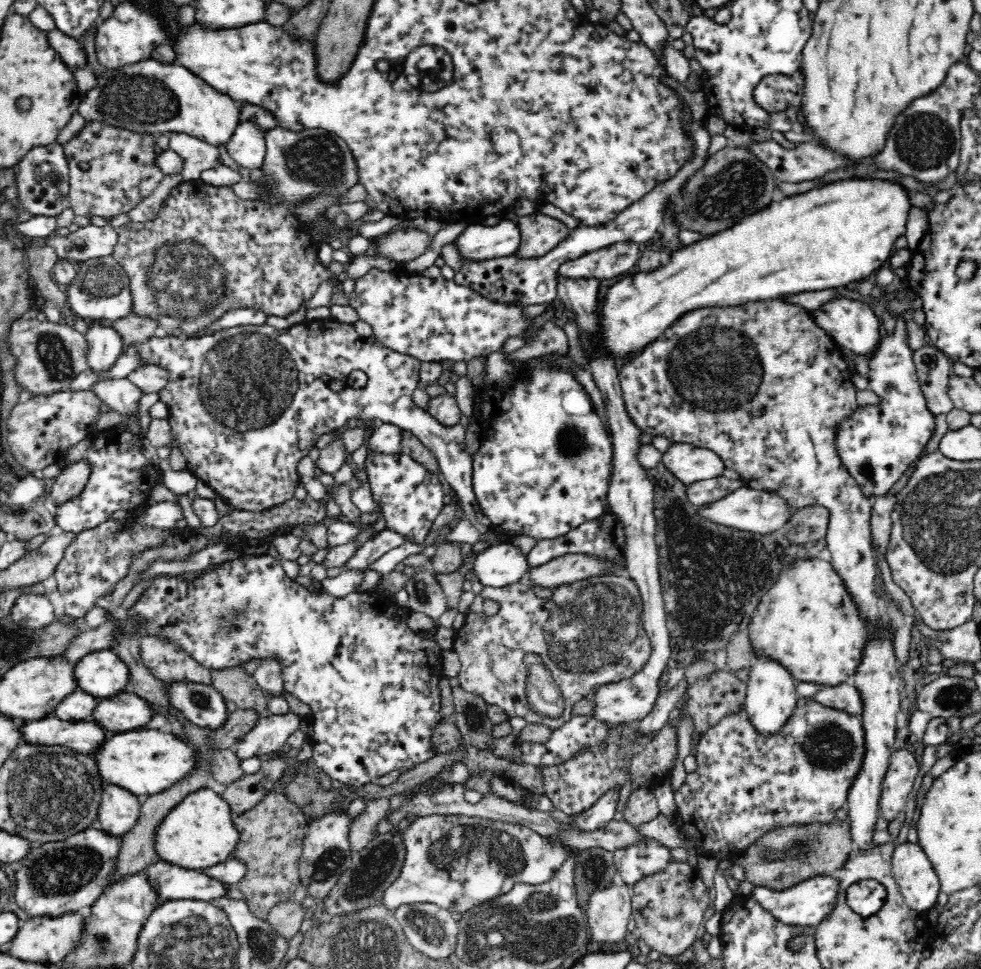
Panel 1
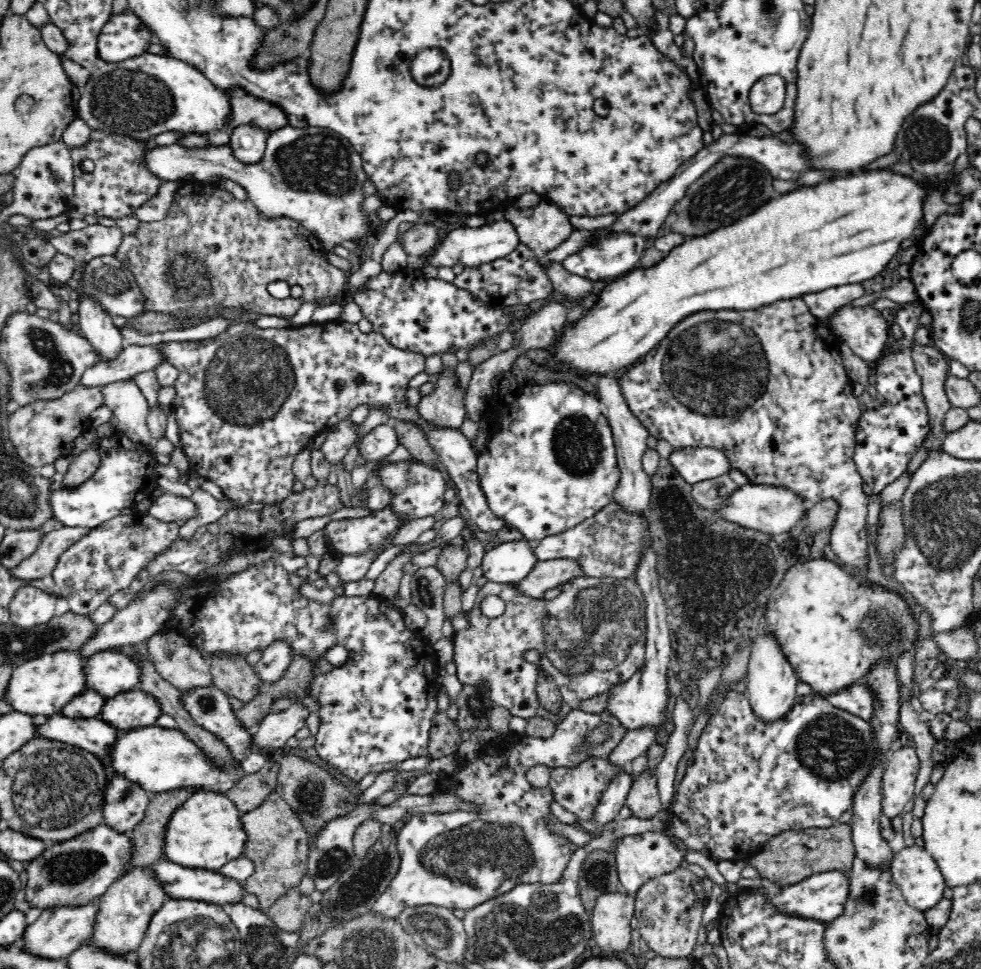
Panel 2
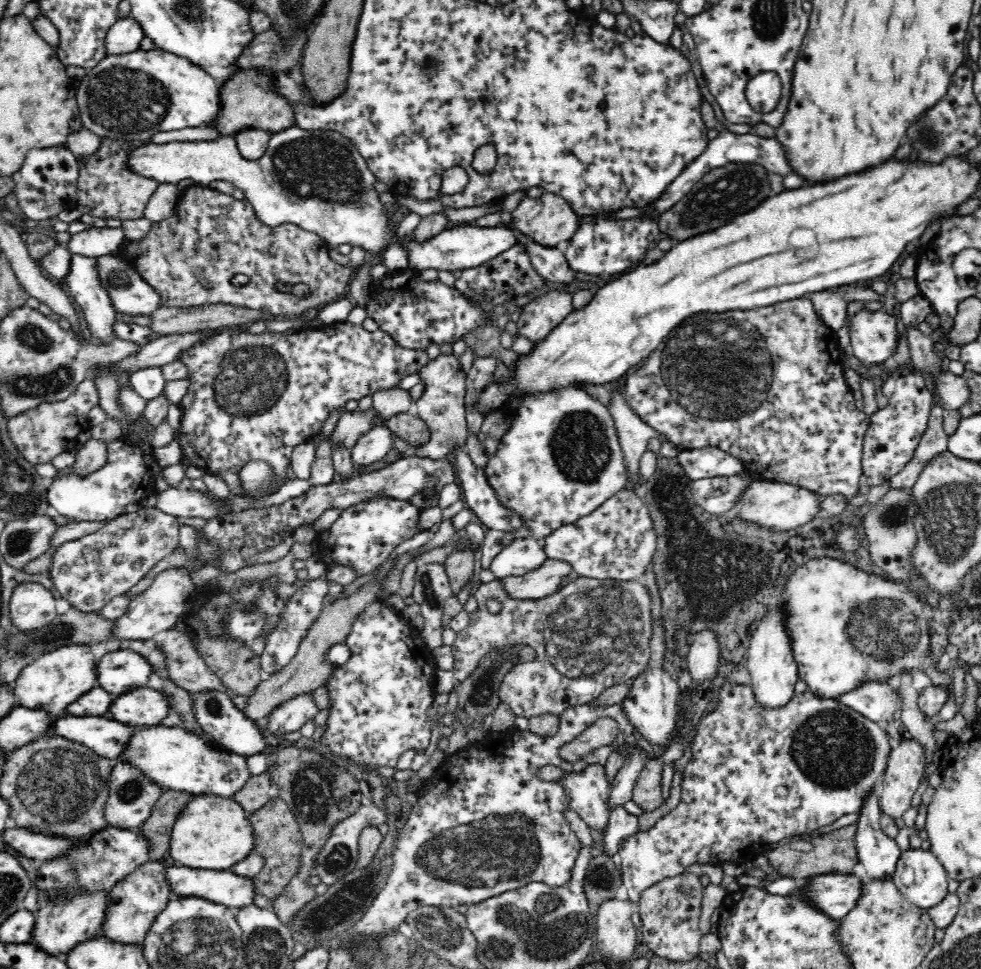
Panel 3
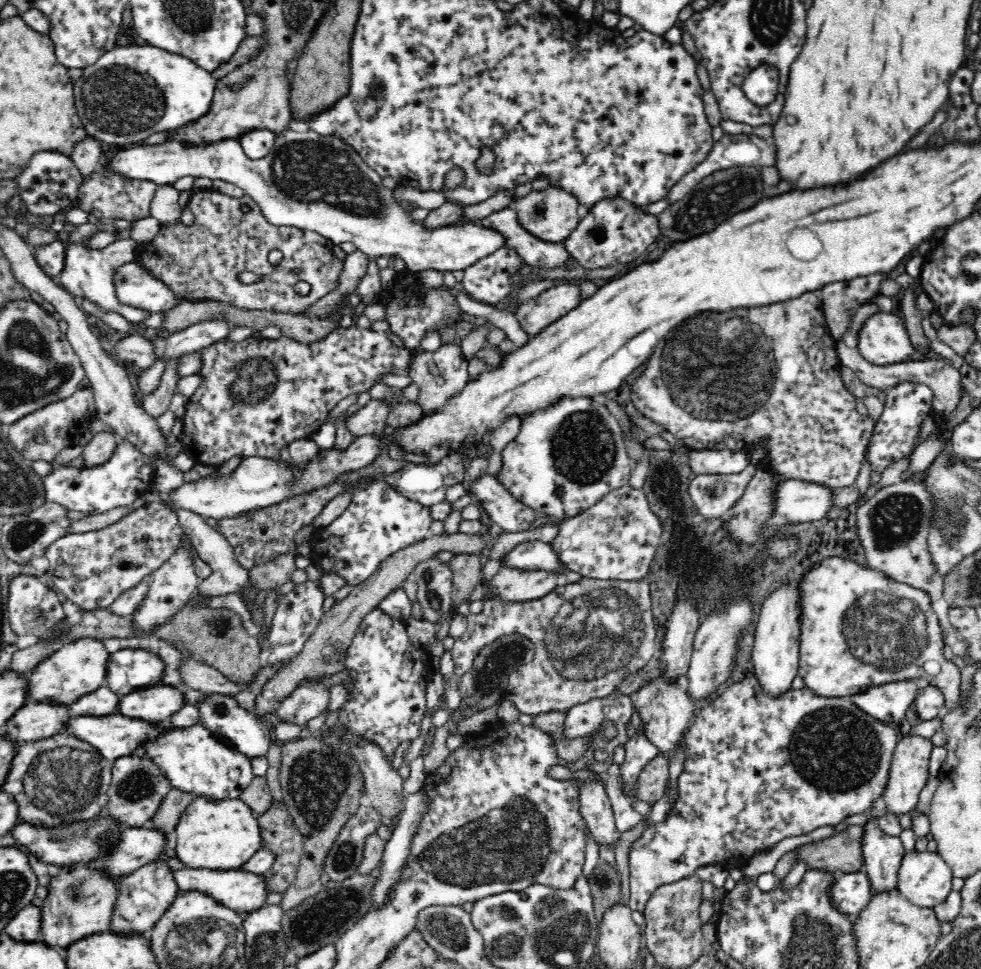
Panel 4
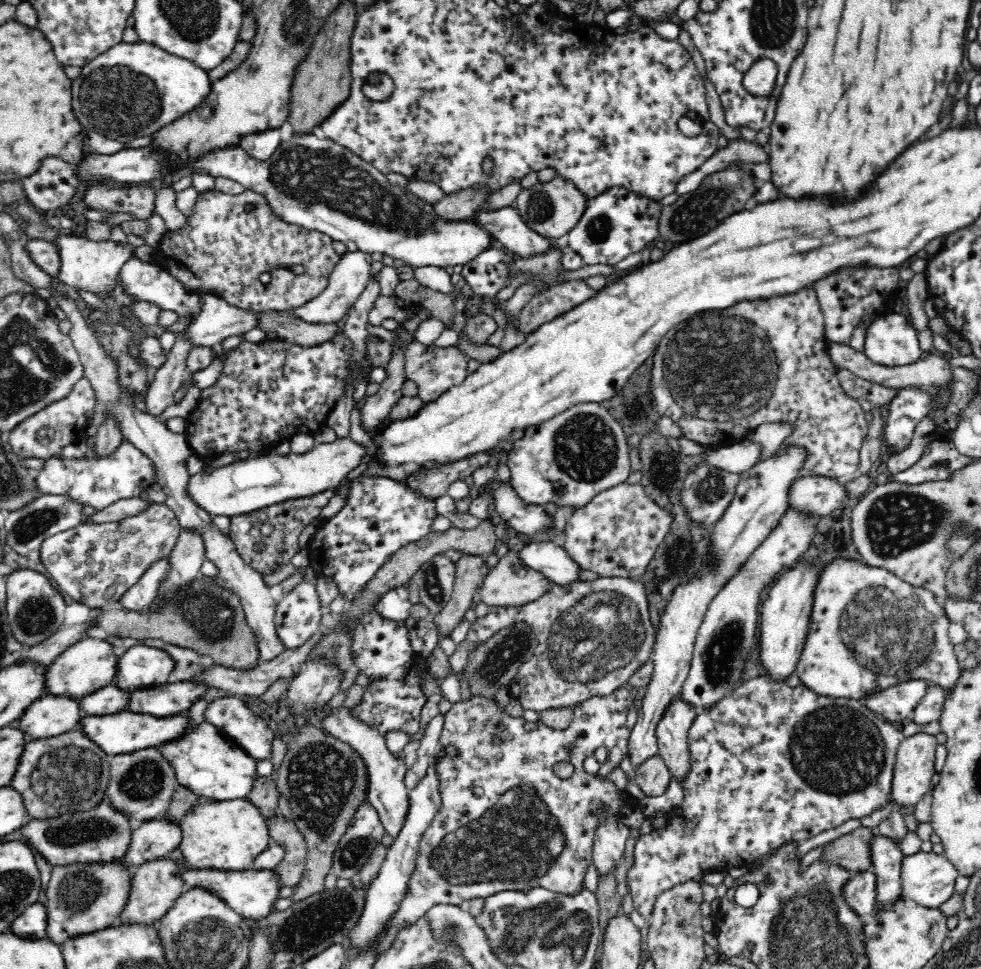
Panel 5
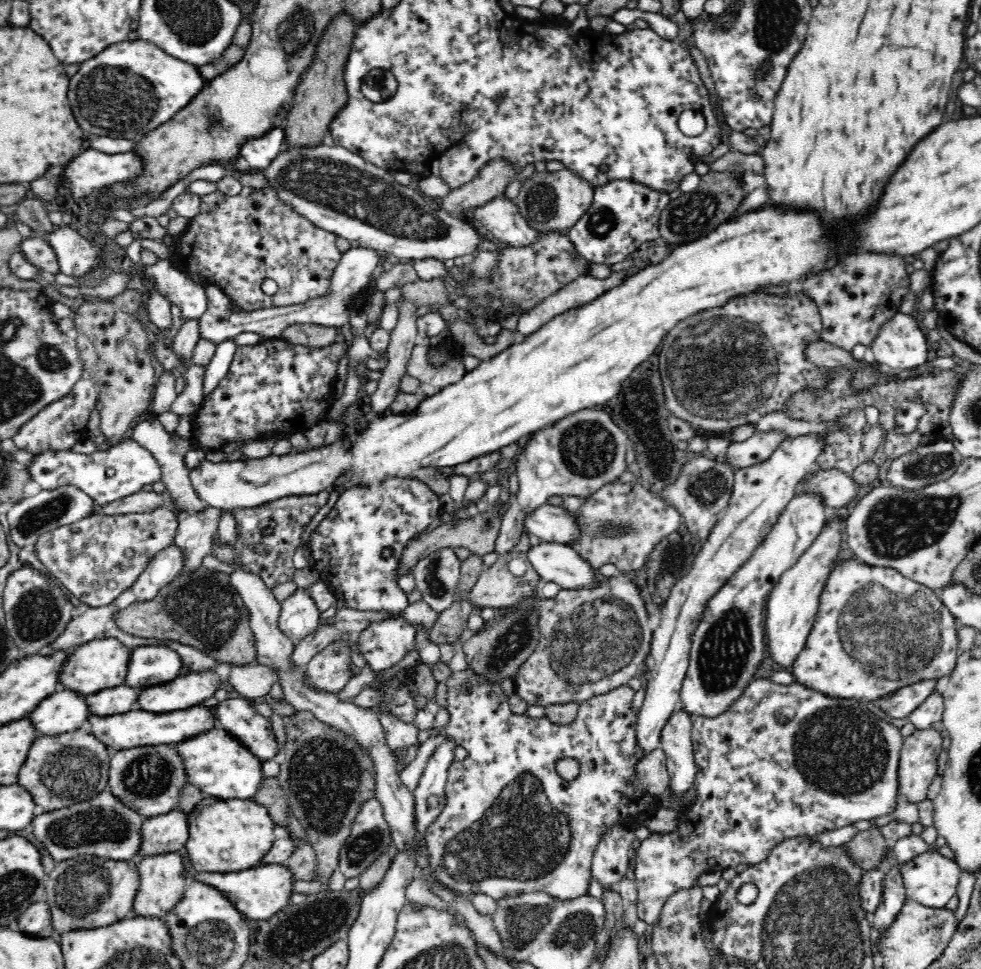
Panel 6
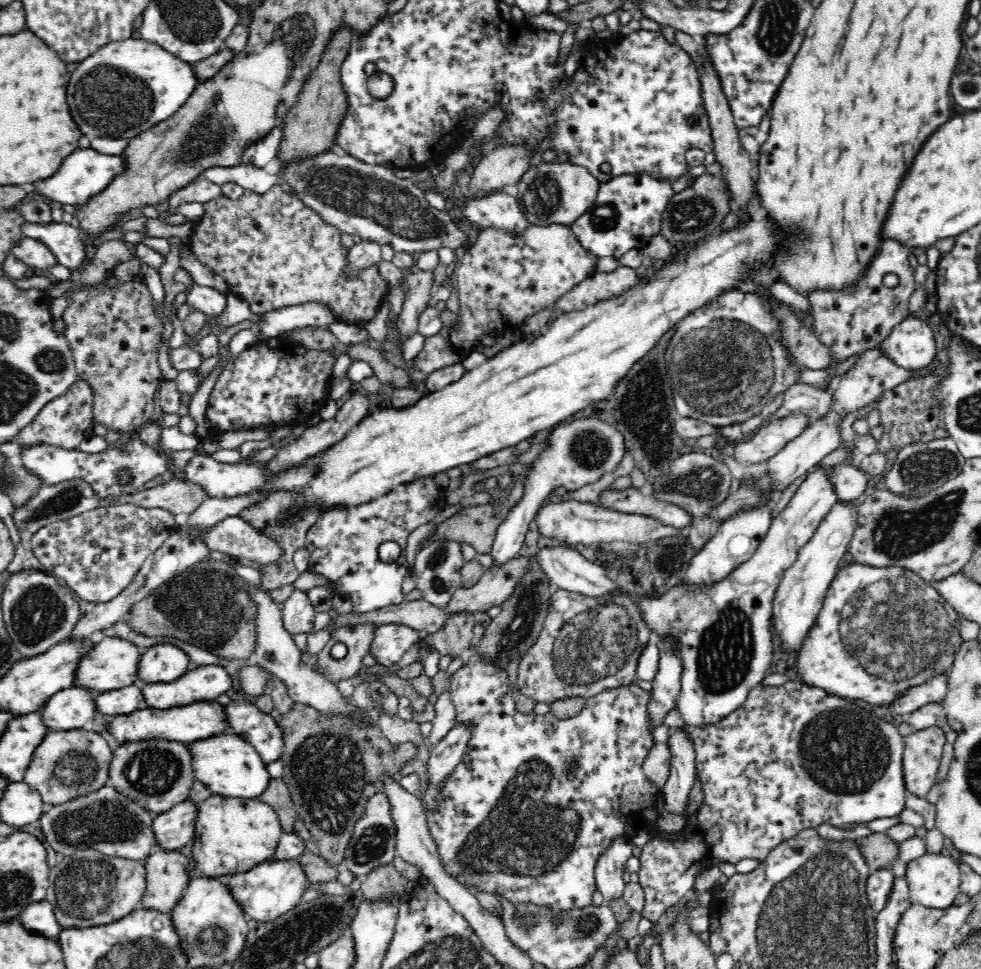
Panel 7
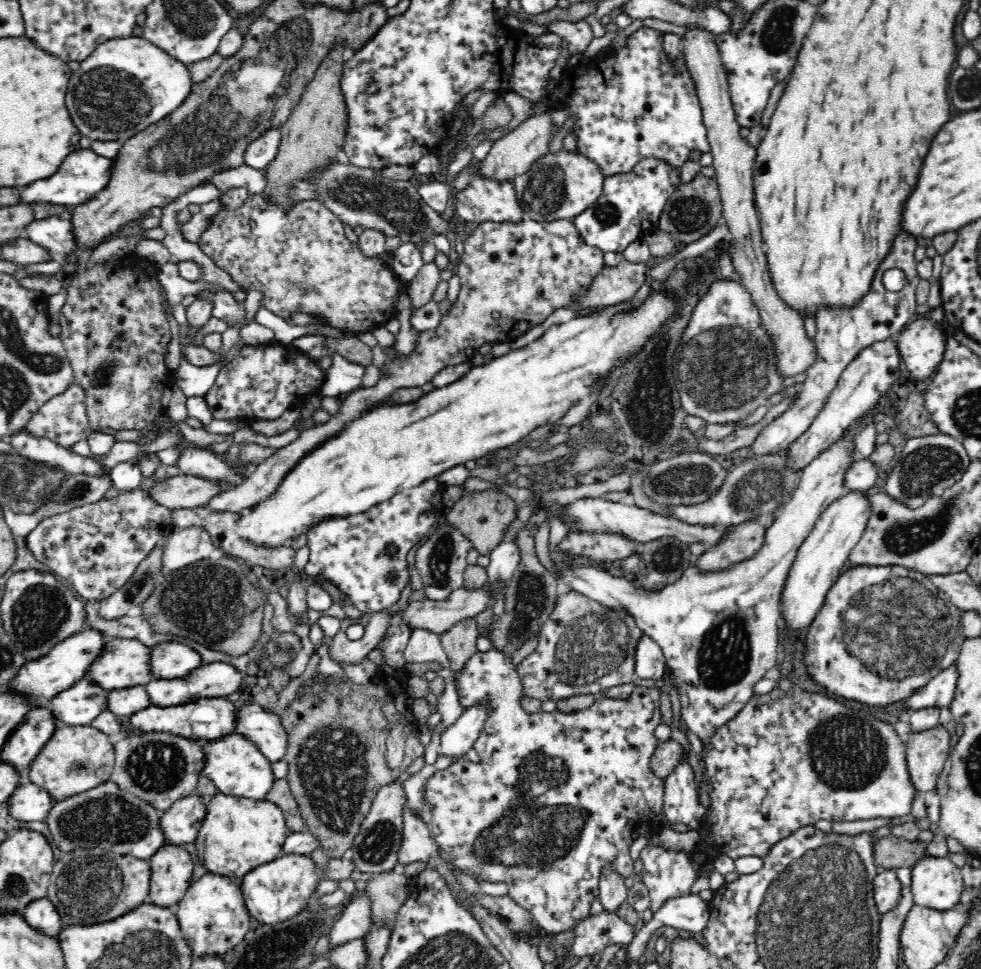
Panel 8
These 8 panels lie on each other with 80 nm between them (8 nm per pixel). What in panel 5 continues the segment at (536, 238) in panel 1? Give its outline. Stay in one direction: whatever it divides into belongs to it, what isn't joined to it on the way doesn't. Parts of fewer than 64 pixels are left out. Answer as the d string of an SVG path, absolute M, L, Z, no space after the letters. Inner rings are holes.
M556 177L546 184L537 183L528 190L521 190L513 206L531 230L547 239L564 241L581 220L587 202L587 198L570 181Z

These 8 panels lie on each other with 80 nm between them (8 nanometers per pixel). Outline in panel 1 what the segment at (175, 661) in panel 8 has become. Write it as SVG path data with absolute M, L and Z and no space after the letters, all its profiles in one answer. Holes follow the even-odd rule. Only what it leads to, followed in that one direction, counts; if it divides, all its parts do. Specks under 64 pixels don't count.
M101 649L75 663L74 677L78 690L107 699L124 692L129 684L126 664L110 649Z

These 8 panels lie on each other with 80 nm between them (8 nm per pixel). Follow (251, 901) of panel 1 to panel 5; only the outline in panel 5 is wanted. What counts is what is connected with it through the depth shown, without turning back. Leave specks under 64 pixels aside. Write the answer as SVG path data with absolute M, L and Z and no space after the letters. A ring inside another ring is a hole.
M279 813L266 817L266 827L270 841L284 847L283 859L273 868L280 879L280 886L294 887L304 870L306 858L304 835L297 829L293 819Z

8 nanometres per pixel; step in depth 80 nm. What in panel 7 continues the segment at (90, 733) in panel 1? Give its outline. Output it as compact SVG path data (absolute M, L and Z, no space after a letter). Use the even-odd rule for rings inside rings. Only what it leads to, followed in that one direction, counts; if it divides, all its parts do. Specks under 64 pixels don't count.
M198 702L189 706L172 708L172 710L154 710L143 707L131 714L108 717L107 731L119 745L146 739L176 741L188 744L192 740L216 736L220 732L228 731L225 706L218 702Z

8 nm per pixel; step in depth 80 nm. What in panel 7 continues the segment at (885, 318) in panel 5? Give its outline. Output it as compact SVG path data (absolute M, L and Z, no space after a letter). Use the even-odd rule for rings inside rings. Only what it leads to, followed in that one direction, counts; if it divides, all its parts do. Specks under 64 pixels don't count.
M911 314L892 327L878 344L882 355L906 370L918 370L935 360L936 342L932 326Z

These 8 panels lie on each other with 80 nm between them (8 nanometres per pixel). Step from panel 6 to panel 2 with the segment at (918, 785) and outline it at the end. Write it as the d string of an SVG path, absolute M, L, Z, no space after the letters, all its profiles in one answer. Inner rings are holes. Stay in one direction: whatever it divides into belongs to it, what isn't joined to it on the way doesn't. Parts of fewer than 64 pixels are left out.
M901 747L892 752L885 762L884 776L882 778L882 814L889 819L901 815L904 806L911 802L914 796L915 782L920 770L920 761L916 751L911 747Z

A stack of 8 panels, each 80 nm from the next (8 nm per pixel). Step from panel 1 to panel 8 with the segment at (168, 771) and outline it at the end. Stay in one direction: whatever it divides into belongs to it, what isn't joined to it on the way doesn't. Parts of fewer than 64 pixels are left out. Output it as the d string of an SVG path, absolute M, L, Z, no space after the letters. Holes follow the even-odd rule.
M236 732L201 742L204 751L202 776L206 776L218 791L238 798L264 799L270 793L275 782L271 762L266 759L258 747Z

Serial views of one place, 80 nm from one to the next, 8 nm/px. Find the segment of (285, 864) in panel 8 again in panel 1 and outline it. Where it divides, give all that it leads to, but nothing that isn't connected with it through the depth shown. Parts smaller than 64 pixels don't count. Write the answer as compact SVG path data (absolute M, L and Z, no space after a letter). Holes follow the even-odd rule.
M160 860L146 866L141 872L150 887L155 888L161 902L182 899L213 902L224 897L228 888L228 885L210 878L210 875L200 870L185 869Z

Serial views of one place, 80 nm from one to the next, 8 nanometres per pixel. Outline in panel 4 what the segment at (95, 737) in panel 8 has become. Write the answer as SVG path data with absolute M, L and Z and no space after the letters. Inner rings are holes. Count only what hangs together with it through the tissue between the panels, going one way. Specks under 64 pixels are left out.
M66 731L42 738L37 741L25 742L17 746L16 754L10 764L10 772L1 791L6 792L18 805L18 820L36 827L57 827L69 825L76 821L91 821L104 813L108 802L107 792L110 790L112 762L88 743L78 740Z

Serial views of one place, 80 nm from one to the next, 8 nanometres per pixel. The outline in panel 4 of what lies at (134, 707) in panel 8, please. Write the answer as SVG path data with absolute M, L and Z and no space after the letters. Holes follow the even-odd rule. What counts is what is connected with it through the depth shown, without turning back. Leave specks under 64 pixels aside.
M106 687L98 688L78 699L69 706L69 718L116 714L121 700L114 691Z

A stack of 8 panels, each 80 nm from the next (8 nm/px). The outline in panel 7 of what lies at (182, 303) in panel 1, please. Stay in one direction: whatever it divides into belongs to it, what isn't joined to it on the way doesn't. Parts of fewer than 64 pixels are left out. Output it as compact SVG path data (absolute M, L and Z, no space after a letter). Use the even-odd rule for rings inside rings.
M273 185L265 194L256 194L246 187L242 197L237 200L224 195L218 196L203 205L203 214L194 221L194 233L186 246L200 263L222 276L228 285L228 293L239 296L254 314L279 310L286 306L323 303L328 304L343 322L363 327L376 314L376 308L382 299L389 294L389 288L376 266L364 269L353 281L344 279L342 268L348 249L341 244L341 231L325 224L318 213L286 194L280 185ZM272 210L280 214L280 220L270 230L262 230L264 224L270 224Z

